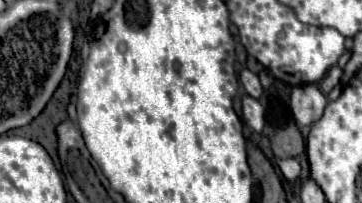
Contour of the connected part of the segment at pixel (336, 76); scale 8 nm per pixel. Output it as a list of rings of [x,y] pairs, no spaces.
[[[331,67],[329,69],[329,73],[327,73],[327,77],[321,81],[321,89],[325,91],[325,93],[329,93],[335,85],[339,85],[339,81],[341,81],[341,75],[343,75],[343,71],[341,71],[341,67]]]

